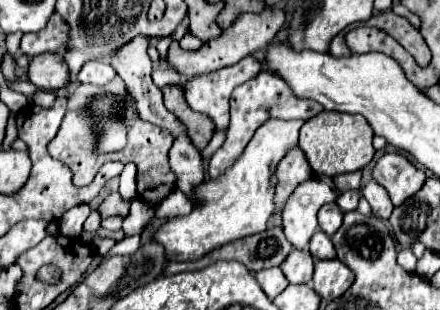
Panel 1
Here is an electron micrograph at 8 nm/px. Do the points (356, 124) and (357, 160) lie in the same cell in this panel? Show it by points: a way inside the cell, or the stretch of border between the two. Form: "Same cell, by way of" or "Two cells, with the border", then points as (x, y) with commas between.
Same cell, by way of (351, 144)

